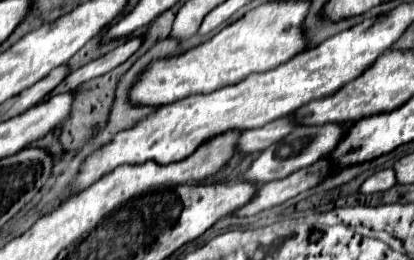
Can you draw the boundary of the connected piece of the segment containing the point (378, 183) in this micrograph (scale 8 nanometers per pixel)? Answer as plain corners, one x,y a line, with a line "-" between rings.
382,169
372,173
360,187
362,195
372,195
372,193
382,193
388,191
396,185
396,177
394,177
394,169

